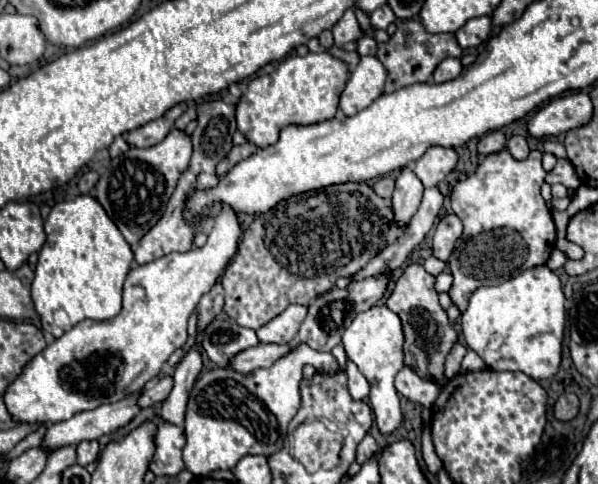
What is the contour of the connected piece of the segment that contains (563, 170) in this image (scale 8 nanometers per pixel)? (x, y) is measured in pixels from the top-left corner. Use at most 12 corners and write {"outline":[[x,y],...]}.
{"outline":[[557,159],[547,173],[549,185],[563,183],[565,187],[581,185],[571,161]]}

